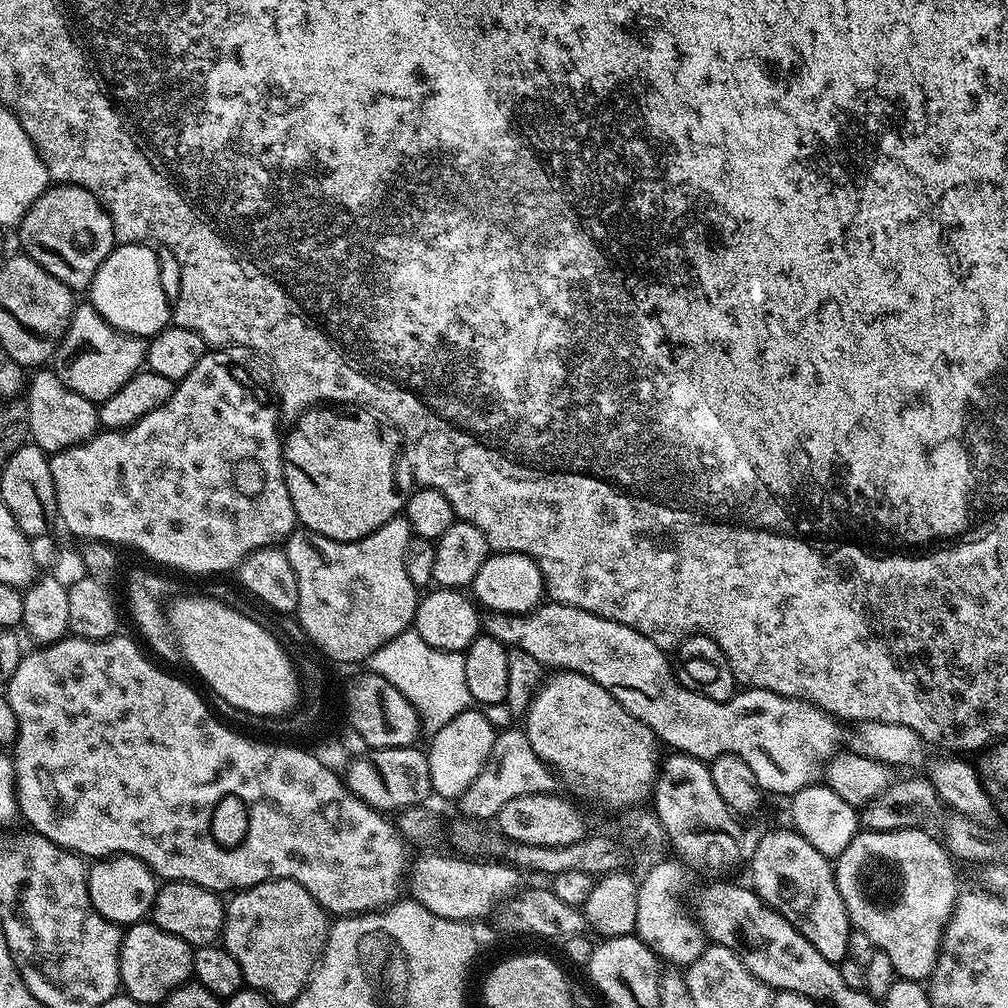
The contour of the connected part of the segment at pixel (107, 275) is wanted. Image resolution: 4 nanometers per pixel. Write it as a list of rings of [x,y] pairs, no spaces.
[[[117,243],[111,254],[98,266],[98,274],[94,274],[90,289],[90,303],[94,310],[111,326],[120,332],[126,332],[130,336],[151,338],[156,336],[164,328],[169,327],[172,318],[173,305],[170,303],[170,292],[164,289],[164,280],[160,277],[160,260],[156,257],[157,249],[151,243],[139,244]]]

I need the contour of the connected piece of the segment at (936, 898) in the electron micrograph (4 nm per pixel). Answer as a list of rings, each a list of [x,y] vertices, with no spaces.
[[[899,828],[893,832],[860,830],[850,846],[846,846],[846,850],[842,850],[842,854],[834,860],[838,894],[846,904],[846,914],[853,929],[859,935],[861,932],[873,944],[873,949],[890,958],[897,977],[902,980],[924,982],[931,976],[940,953],[944,927],[956,905],[957,865],[947,847],[934,837],[932,832],[923,832],[920,828]]]

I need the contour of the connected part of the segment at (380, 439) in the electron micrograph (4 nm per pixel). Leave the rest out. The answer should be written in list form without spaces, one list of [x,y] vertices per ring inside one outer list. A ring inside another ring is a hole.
[[[313,406],[299,413],[296,428],[292,428],[282,436],[282,451],[284,454],[284,477],[286,478],[286,490],[290,490],[290,502],[296,511],[297,521],[307,531],[317,532],[331,540],[342,540],[351,542],[366,538],[371,532],[377,532],[384,524],[397,519],[401,515],[402,509],[406,503],[405,497],[396,493],[396,472],[394,464],[396,462],[396,451],[401,451],[402,437],[391,424],[385,422],[377,413],[371,410],[349,410],[344,406]]]

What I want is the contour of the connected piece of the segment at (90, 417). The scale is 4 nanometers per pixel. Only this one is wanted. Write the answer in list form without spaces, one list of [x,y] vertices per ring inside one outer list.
[[[46,370],[33,371],[26,388],[28,434],[31,443],[37,444],[43,452],[51,454],[91,440],[98,431],[97,405],[82,398],[82,394],[74,394],[74,390],[67,388],[57,378],[55,371],[44,371]]]

